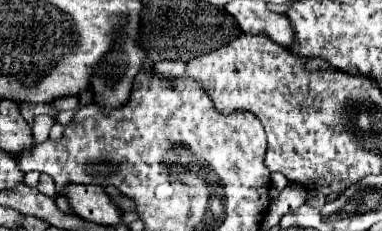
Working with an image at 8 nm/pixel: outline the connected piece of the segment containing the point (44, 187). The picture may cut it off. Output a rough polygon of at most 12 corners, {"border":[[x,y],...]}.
{"border":[[40,175],[38,191],[56,197],[56,187],[50,175]]}

